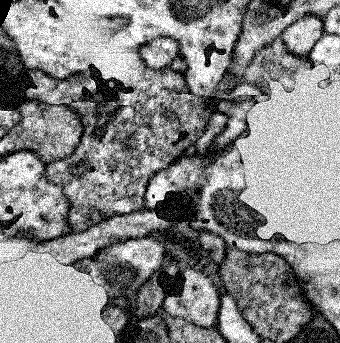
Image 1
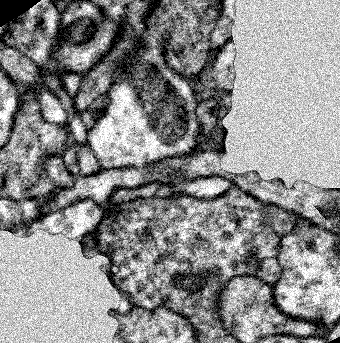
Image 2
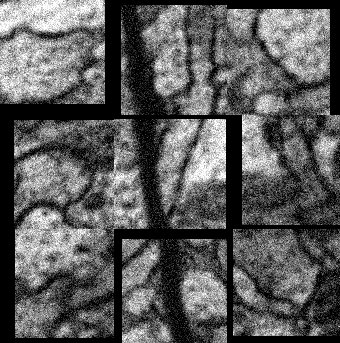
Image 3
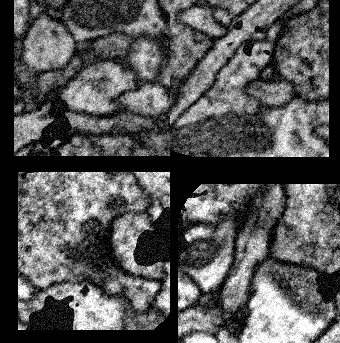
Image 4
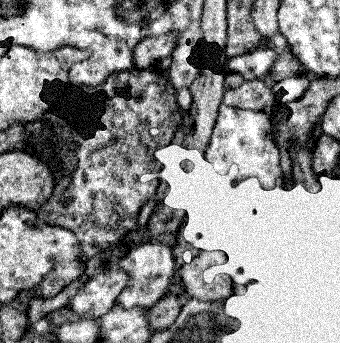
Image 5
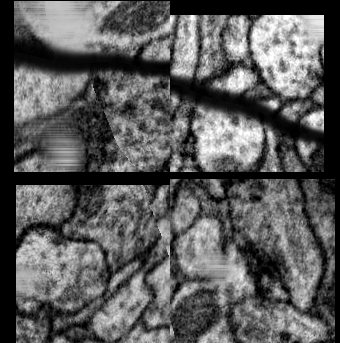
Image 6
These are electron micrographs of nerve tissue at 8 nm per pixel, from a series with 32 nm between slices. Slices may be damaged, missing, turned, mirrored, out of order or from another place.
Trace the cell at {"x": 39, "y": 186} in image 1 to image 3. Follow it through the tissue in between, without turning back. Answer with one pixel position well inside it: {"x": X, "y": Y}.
{"x": 44, "y": 240}

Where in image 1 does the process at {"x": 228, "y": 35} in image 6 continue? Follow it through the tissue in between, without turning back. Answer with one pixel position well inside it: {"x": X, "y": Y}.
{"x": 300, "y": 38}

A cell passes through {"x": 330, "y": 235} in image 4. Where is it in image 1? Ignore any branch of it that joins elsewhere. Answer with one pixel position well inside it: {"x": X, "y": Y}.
{"x": 265, "y": 292}

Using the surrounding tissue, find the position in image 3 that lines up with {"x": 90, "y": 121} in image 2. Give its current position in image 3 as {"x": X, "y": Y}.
{"x": 266, "y": 121}

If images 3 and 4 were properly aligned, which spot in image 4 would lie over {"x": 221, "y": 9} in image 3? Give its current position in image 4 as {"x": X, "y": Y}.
{"x": 173, "y": 80}

